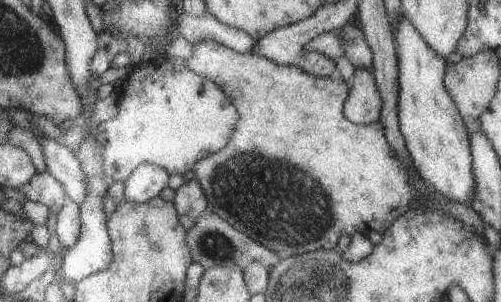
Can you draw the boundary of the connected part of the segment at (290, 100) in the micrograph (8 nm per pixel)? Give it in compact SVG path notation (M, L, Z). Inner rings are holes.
M203 39L192 43L193 54L190 58L184 60L184 65L197 74L203 75L205 78L211 79L229 98L233 106L239 113L239 122L235 128L235 134L231 136L229 144L219 150L219 154L213 154L211 158L205 158L203 162L197 162L193 168L195 179L202 183L203 190L206 193L209 202L209 208L219 218L229 223L233 228L240 230L243 234L247 234L249 238L253 238L255 242L279 252L281 258L287 259L295 255L316 251L319 249L337 249L339 242L339 232L341 236L353 236L354 234L369 234L371 230L375 232L383 232L387 230L397 218L405 211L418 206L419 196L418 188L415 183L411 182L411 174L405 163L398 157L398 154L392 149L392 146L386 139L384 128L381 121L375 121L369 124L353 124L349 120L345 120L345 116L341 114L345 99L350 91L349 83L343 79L334 79L329 77L318 77L303 72L293 65L278 65L267 58L254 55L253 53L238 53L218 42L211 39ZM416 201L416 205L412 207L411 202Z

